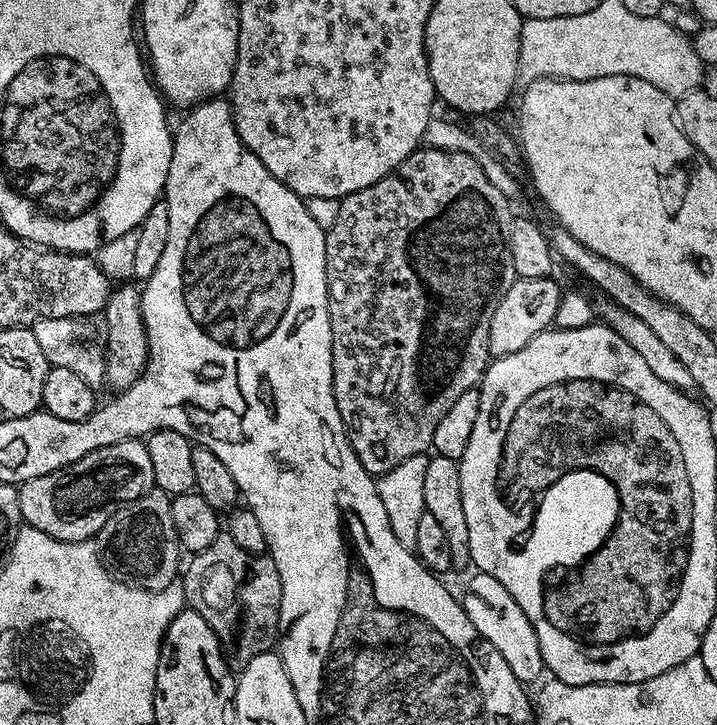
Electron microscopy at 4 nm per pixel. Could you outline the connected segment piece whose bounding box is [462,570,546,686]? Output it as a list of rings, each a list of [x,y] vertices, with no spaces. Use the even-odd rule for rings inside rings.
[[[479,570],[473,573],[468,580],[468,589],[462,595],[462,603],[470,622],[474,622],[474,630],[478,630],[478,634],[482,634],[482,638],[486,638],[486,642],[506,658],[506,666],[510,666],[514,678],[518,678],[521,684],[528,686],[531,680],[539,681],[546,669],[538,646],[538,634],[534,634],[534,626],[530,626],[530,618],[522,614],[522,606],[514,602],[510,590],[506,590],[498,578]]]

